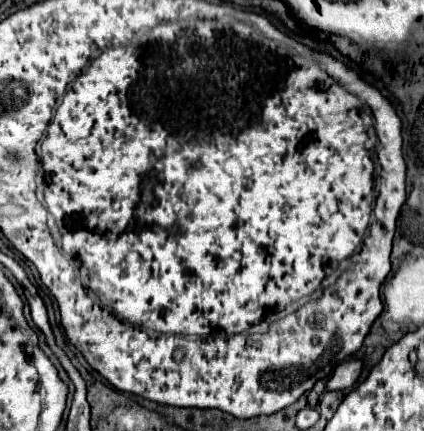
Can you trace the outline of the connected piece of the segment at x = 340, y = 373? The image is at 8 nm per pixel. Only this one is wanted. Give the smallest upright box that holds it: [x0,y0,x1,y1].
[326,361,362,391]

